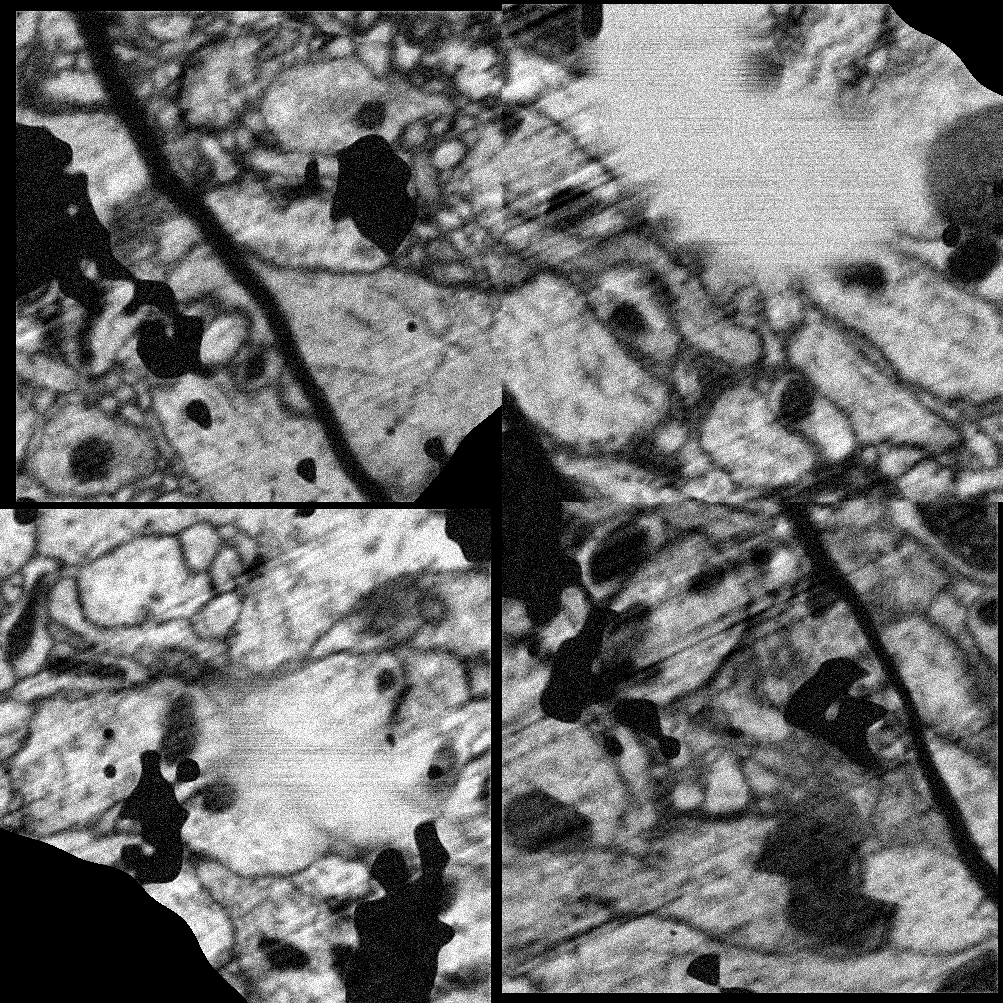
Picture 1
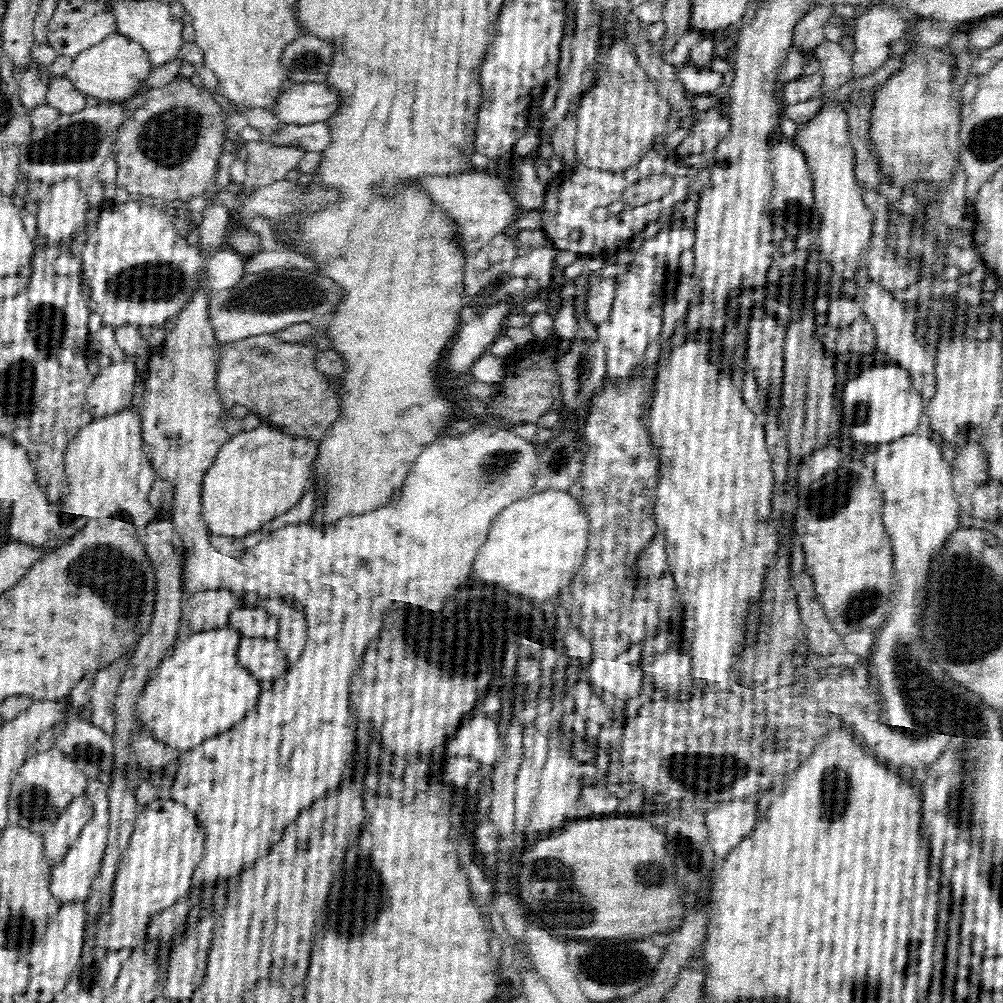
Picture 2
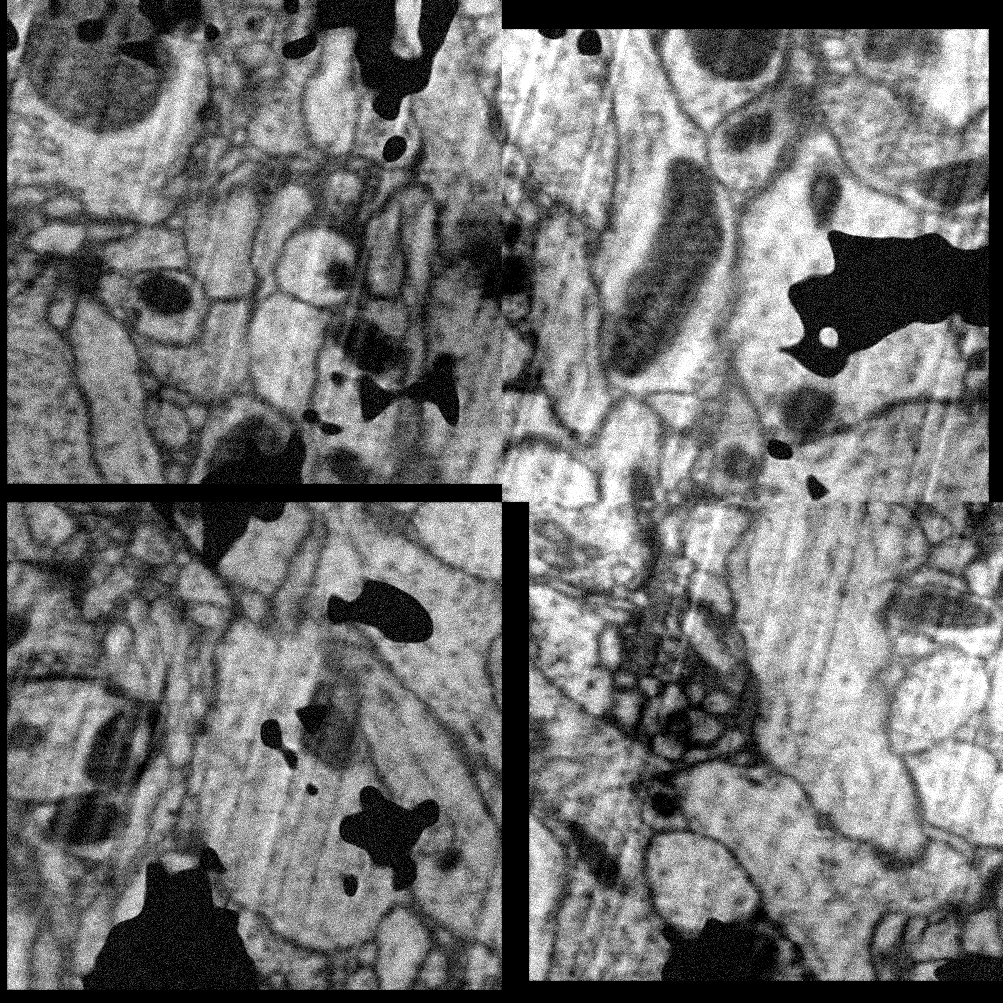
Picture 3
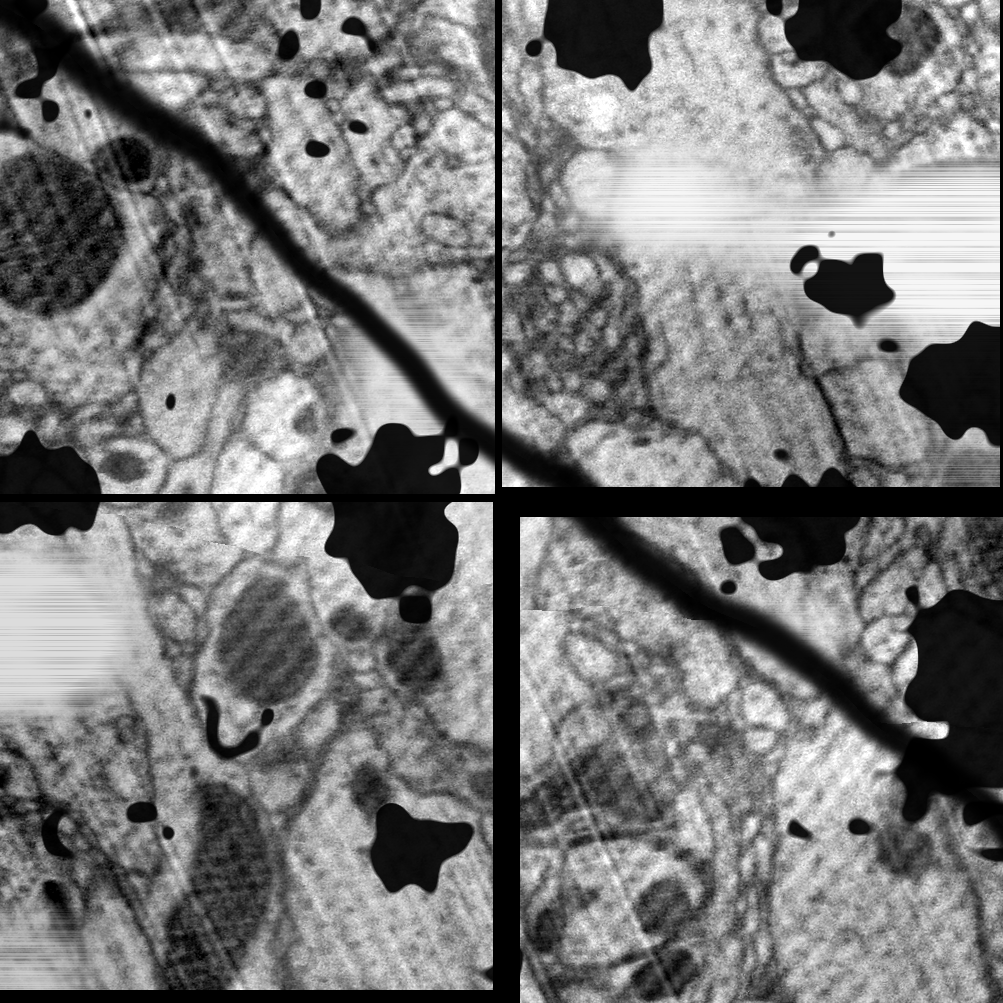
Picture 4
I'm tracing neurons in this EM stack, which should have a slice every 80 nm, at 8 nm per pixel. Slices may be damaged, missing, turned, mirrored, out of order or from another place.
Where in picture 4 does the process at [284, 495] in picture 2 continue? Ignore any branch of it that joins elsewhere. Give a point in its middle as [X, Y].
[884, 419]

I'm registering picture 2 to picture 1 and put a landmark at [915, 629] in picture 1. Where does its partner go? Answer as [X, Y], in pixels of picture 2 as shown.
[798, 669]

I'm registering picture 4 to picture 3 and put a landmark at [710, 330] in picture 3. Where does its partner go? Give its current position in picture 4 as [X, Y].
[269, 960]

